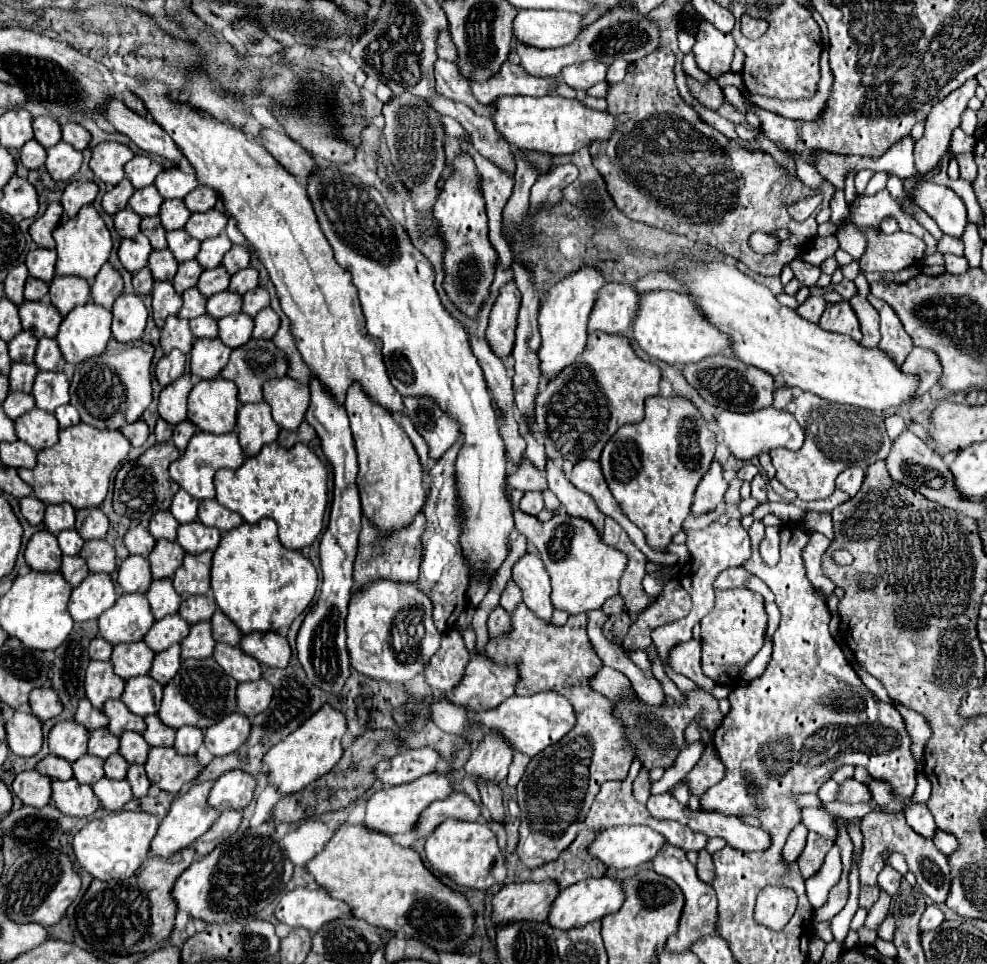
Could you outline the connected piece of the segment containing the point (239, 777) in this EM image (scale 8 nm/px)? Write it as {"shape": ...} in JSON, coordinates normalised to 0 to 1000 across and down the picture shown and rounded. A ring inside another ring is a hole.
{"shape":[[[231,799],[227,801],[217,817],[213,820],[211,826],[211,834],[217,836],[219,840],[227,842],[227,840],[247,840],[257,826],[259,820],[259,805],[251,803],[249,799]]]}

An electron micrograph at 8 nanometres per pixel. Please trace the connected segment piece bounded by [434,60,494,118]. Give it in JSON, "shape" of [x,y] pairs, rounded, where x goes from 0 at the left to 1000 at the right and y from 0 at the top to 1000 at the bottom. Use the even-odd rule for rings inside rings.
{"shape":[[[444,62],[440,66],[440,77],[442,77],[442,95],[446,100],[452,100],[454,104],[460,104],[460,106],[468,106],[474,112],[480,112],[484,120],[492,120],[492,122],[501,120],[501,108],[490,110],[490,108],[484,108],[484,104],[480,104],[474,83],[466,79],[460,64]]]}

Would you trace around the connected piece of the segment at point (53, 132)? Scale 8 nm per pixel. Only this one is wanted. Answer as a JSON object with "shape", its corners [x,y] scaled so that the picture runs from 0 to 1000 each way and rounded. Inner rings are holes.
{"shape":[[[39,120],[32,127],[34,133],[34,143],[41,147],[45,154],[51,154],[61,147],[61,129],[53,124],[51,120]]]}

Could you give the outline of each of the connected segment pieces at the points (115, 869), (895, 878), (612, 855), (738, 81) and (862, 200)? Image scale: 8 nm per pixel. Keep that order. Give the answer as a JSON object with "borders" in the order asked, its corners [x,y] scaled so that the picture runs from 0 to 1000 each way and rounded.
{"borders":[[[[113,842],[95,849],[75,867],[75,884],[81,898],[99,913],[132,911],[152,886],[152,871],[162,857],[160,846],[150,842]]],[[[898,896],[896,902],[890,907],[890,919],[896,921],[896,923],[904,929],[904,927],[908,927],[908,923],[912,921],[912,911],[914,911],[914,909],[912,909],[902,896]]],[[[624,857],[610,861],[596,884],[620,900],[644,900],[659,894],[671,876],[675,869],[659,857]]],[[[738,75],[724,82],[728,89],[734,92],[737,89],[745,89],[749,93],[754,93],[751,76]]],[[[892,197],[883,203],[869,203],[869,207],[865,207],[865,216],[861,216],[861,228],[867,234],[883,234],[890,237],[892,228],[896,224],[906,224],[912,232],[912,239],[922,241],[926,245],[930,245],[932,249],[936,249],[938,253],[938,266],[948,261],[948,253],[950,249],[946,249],[946,245],[936,239],[924,224],[920,224],[908,210],[906,205],[900,201],[900,197]]]]}

